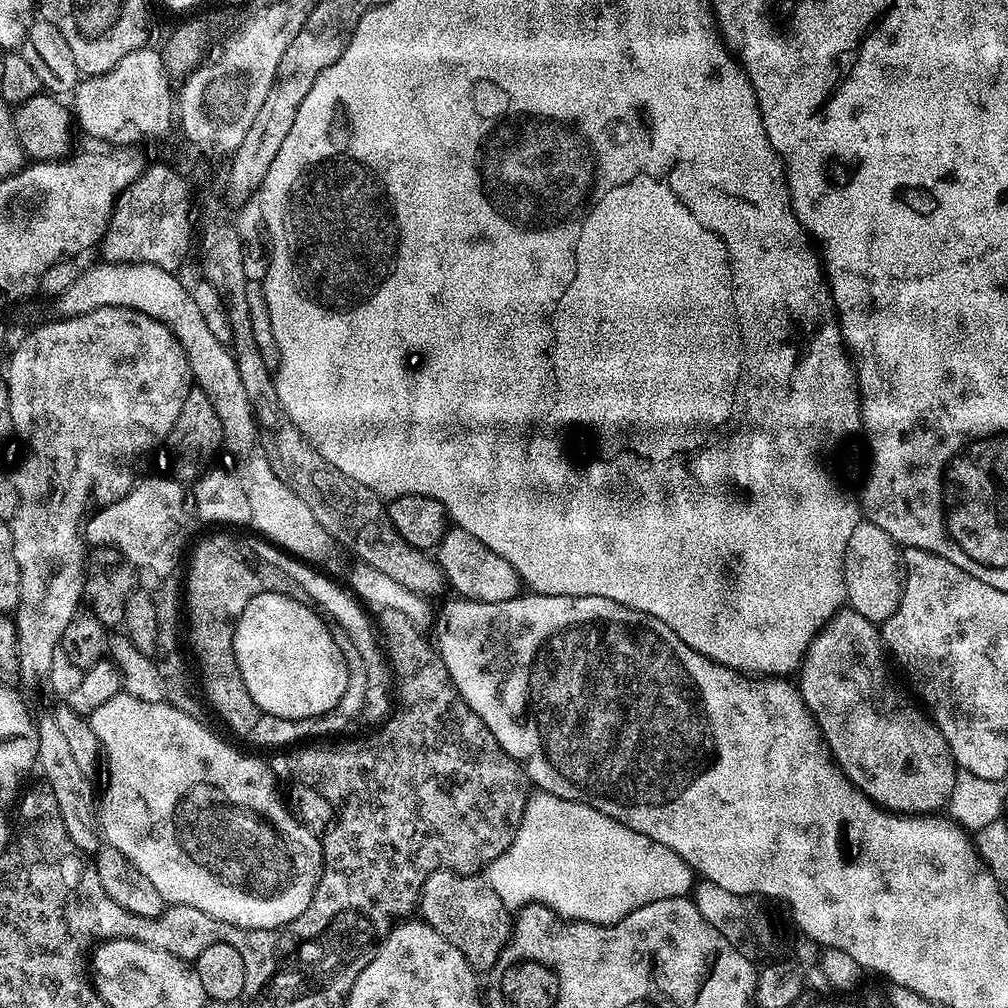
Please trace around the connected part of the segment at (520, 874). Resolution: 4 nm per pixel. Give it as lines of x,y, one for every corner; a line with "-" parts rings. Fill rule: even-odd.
533,791
524,804
524,812
515,825
510,846
494,858
486,869
489,886
502,898
509,910
519,910
525,904
544,904
551,912
571,922
616,924
626,914
646,906
650,900
688,896
694,886
694,873
680,855
654,838
640,836
638,830
622,826
614,818
579,804
558,798
549,792

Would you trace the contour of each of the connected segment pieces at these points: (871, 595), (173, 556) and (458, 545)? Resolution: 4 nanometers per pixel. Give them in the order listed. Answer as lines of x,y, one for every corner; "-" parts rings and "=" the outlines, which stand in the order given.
862,520
846,544
843,580
847,605
867,621
883,624
898,610
905,590
905,562
901,545
877,524
=
148,476
141,479
135,486
130,489
127,494
118,502
114,502
113,504
106,504
101,507
98,512
95,512
87,519
86,522
86,529
85,529
85,539
87,543
92,546
109,546
112,549
118,550
120,554
123,556
125,561
129,560
131,563
130,565
135,566
137,569
140,567
141,564
149,564
149,568
155,568
157,572
166,572
168,574
169,568
178,568
178,565
181,563
180,555
184,552
184,543
188,540
188,510
190,514
190,496
189,493
186,491
184,493
185,485
181,483
181,481
175,478
169,478
167,480
164,476
=
452,526
442,538
439,548
435,549
434,559
444,571
444,579
450,585
453,593
459,594
465,600
481,600
482,602
506,602
521,595
522,581
520,575
490,546
478,542
474,534

